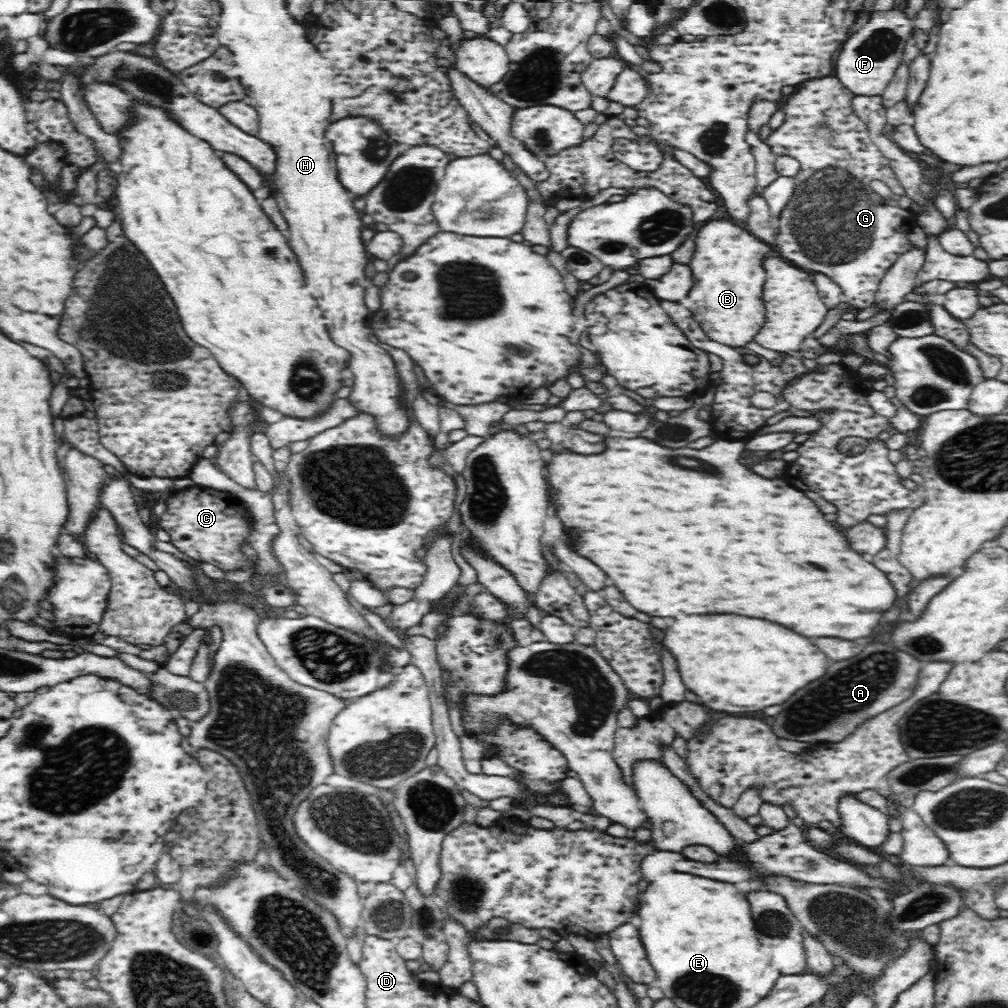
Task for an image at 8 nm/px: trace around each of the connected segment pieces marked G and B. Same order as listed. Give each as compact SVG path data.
M836 78L808 80L788 96L783 106L784 124L776 132L771 132L765 143L769 144L774 155L790 155L800 161L794 194L778 221L776 250L796 266L836 280L846 304L864 309L874 303L888 269L901 254L912 248L908 234L918 227L918 222L917 214L910 208L904 209L900 202L884 198L869 188L872 180L880 180L890 188L892 196L904 197L905 194L904 187L889 166L889 160L872 144L868 125L854 114L850 106L853 96Z
M710 218L700 227L695 238L692 262L688 266L692 272L694 288L680 304L692 310L696 324L701 326L712 340L736 347L746 346L752 342L753 336L765 321L764 264L775 248L761 241L745 229L743 224L734 224L726 218Z

